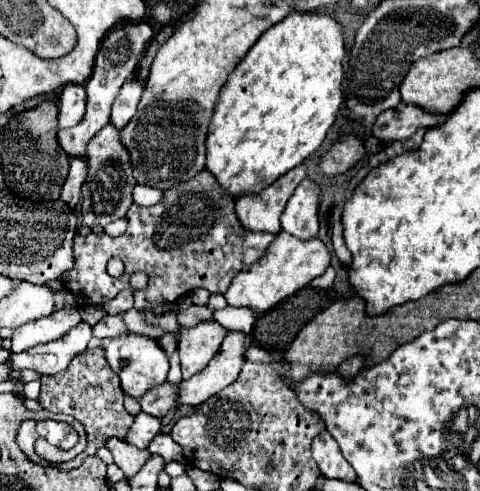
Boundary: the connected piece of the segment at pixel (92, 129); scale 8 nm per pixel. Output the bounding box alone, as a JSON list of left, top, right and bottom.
[57,22,153,158]

